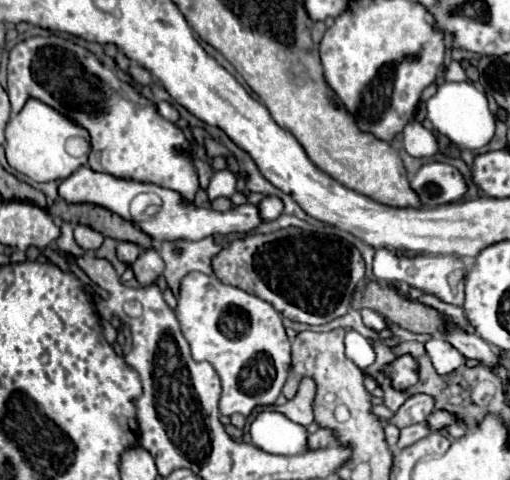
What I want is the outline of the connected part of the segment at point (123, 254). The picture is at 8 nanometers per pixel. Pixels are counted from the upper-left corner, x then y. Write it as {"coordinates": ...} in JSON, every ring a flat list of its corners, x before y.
{"coordinates":[[119,242,119,246,117,246,117,258,119,258,121,262,125,262,127,266,131,266,131,264,137,260,139,254,141,254,139,246,135,246,135,244,131,244,131,242]]}

